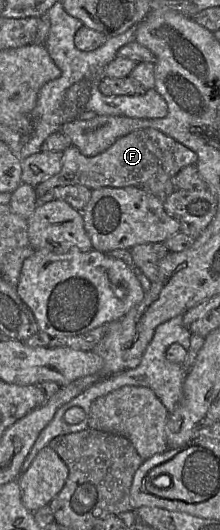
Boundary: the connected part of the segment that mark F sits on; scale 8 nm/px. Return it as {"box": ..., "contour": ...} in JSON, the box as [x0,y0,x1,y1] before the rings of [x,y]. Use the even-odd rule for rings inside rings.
{"box":[35,128,197,199],"contour":[[[143,128],[118,138],[109,148],[98,155],[83,155],[73,145],[62,152],[62,168],[35,187],[40,199],[58,186],[82,185],[91,190],[101,187],[122,188],[143,186],[148,180],[166,181],[173,178],[185,166],[197,163],[197,154],[172,137],[154,128]]]}

